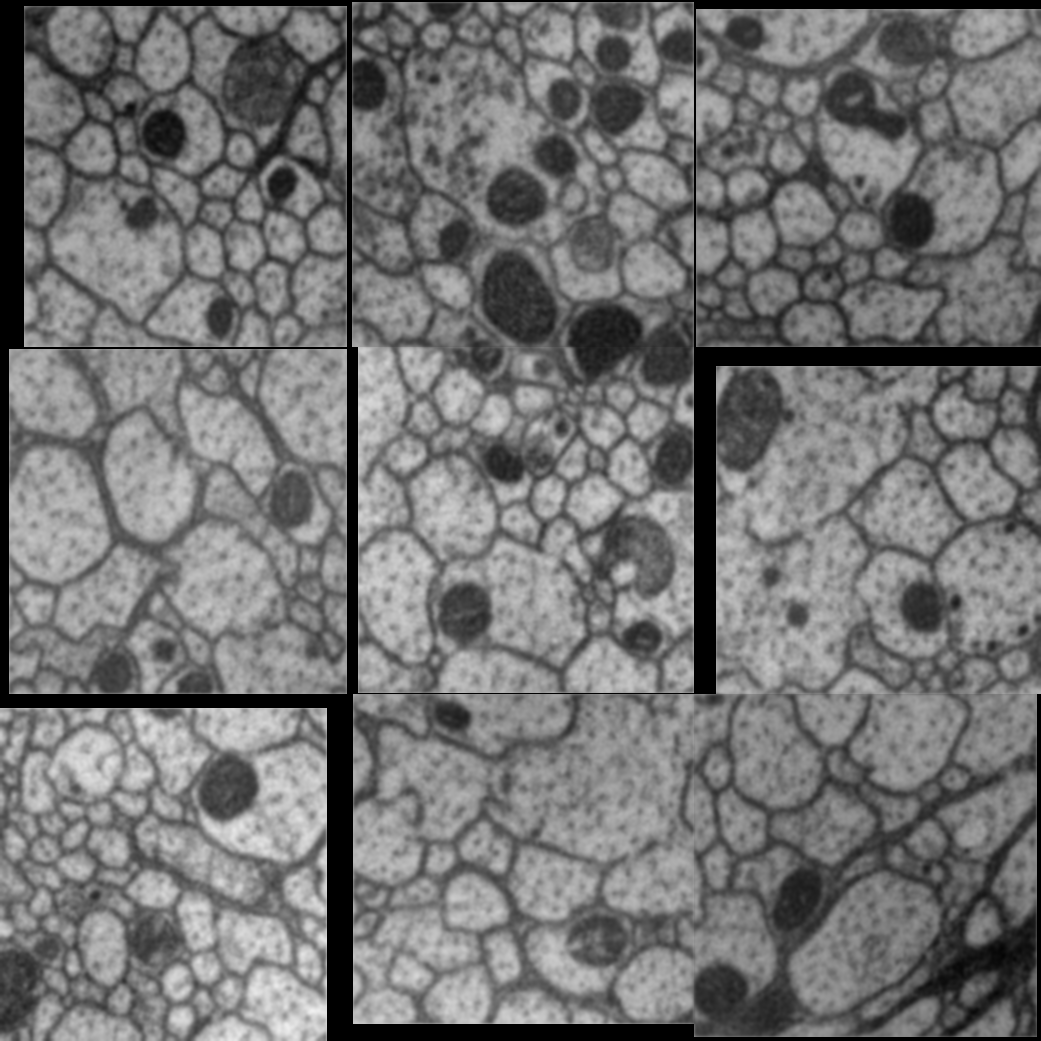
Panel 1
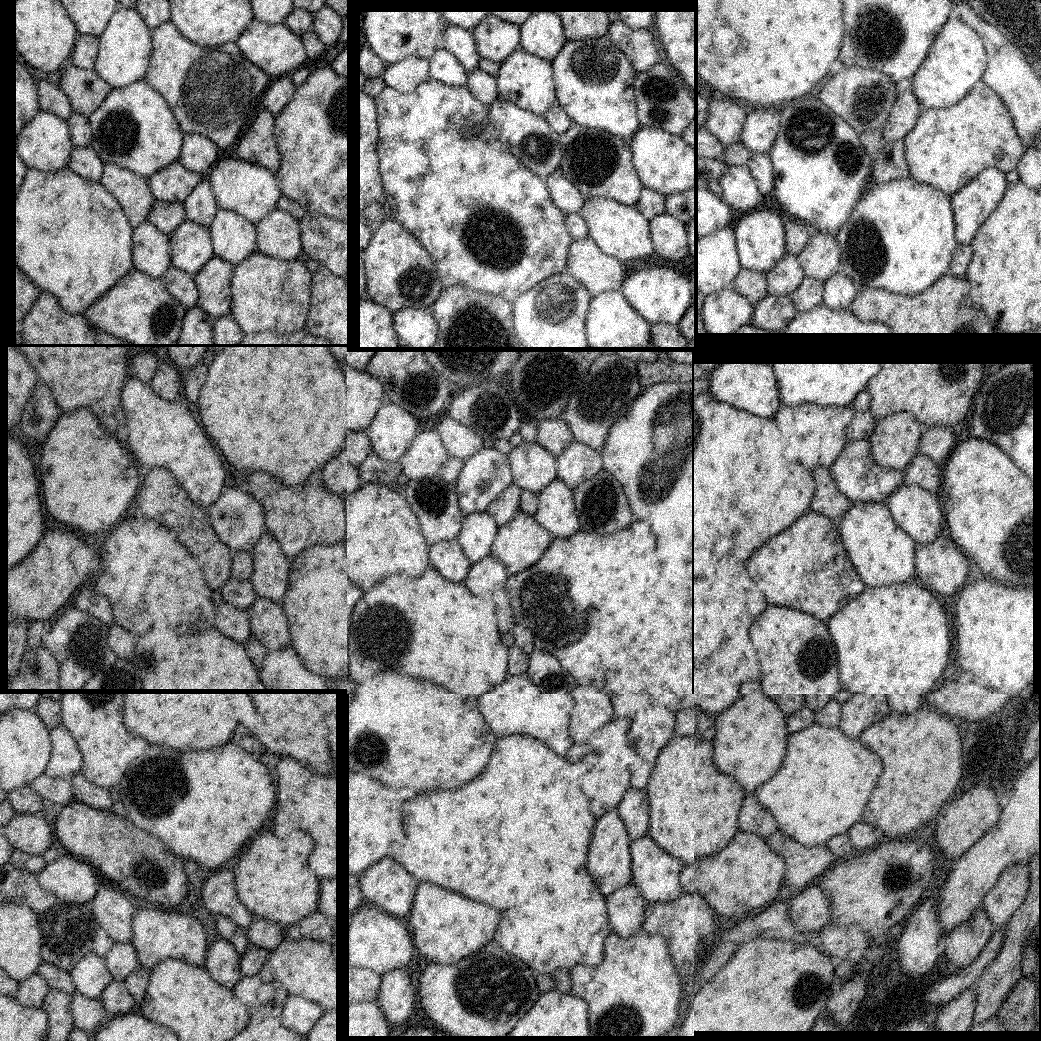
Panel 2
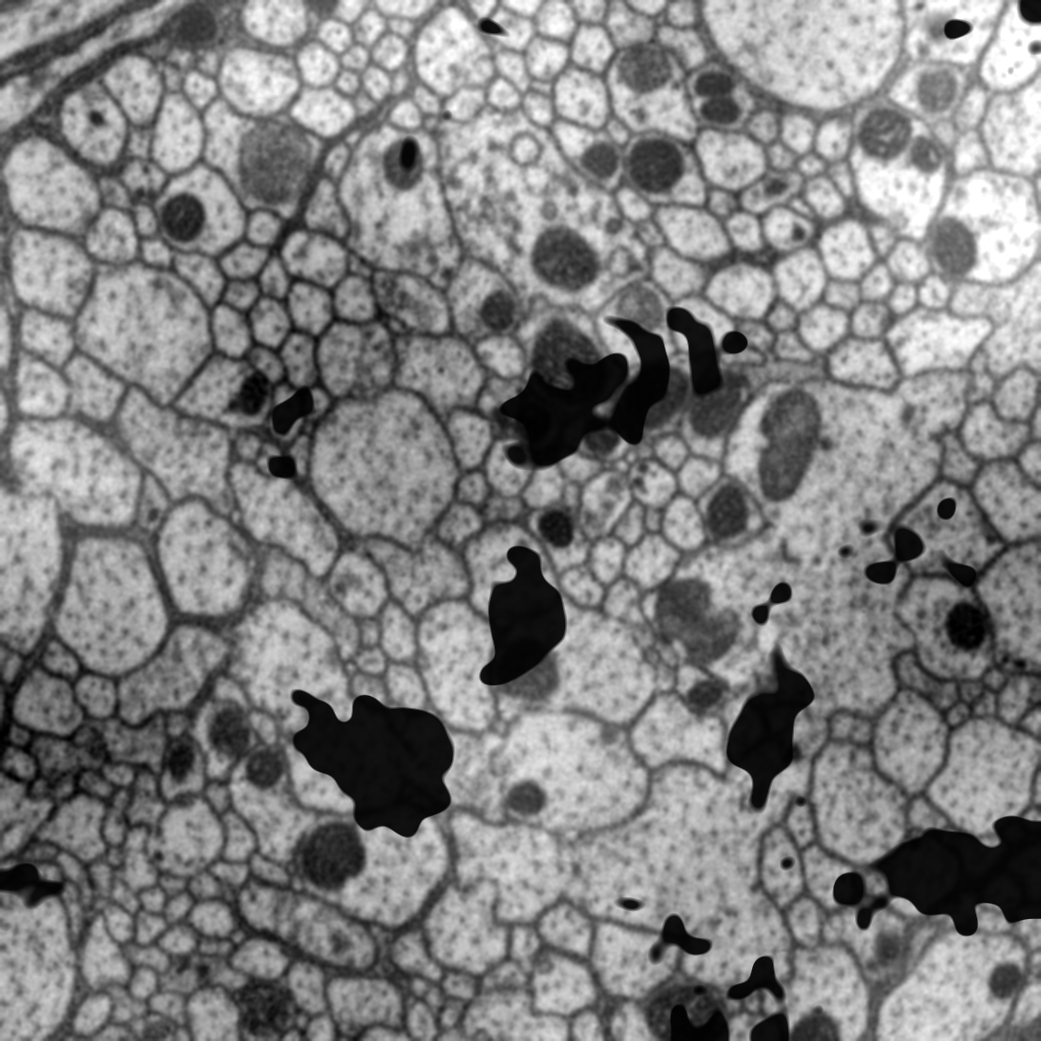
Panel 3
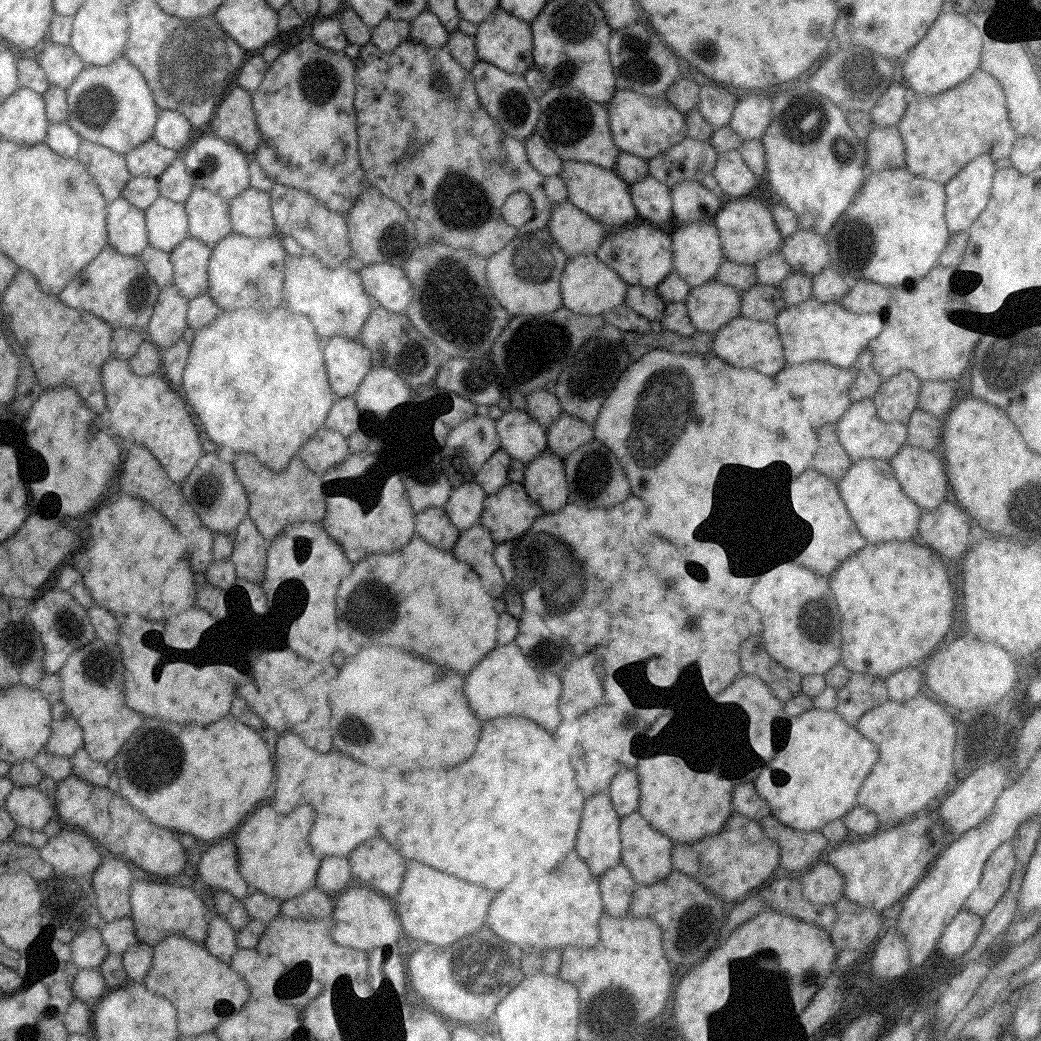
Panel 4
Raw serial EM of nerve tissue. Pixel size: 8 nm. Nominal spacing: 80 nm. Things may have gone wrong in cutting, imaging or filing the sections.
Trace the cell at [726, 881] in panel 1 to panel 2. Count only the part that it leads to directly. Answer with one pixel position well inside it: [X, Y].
[627, 908]

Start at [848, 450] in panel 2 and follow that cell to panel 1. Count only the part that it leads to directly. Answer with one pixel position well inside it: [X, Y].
[956, 416]

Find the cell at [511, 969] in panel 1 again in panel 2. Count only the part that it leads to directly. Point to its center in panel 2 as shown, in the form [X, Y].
[397, 1001]

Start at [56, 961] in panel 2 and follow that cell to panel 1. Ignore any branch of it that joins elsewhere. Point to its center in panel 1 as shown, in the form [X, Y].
[156, 936]

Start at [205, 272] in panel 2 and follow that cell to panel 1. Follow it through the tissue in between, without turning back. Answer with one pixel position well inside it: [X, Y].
[273, 278]

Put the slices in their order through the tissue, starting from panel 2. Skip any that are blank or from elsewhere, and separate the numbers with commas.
2, 3, 4, 1

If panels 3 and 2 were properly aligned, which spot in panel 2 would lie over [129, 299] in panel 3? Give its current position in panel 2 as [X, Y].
[58, 208]

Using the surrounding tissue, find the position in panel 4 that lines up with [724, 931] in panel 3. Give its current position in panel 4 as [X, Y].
[530, 887]

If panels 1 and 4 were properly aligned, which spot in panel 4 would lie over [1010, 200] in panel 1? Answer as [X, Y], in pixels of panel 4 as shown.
[959, 236]

